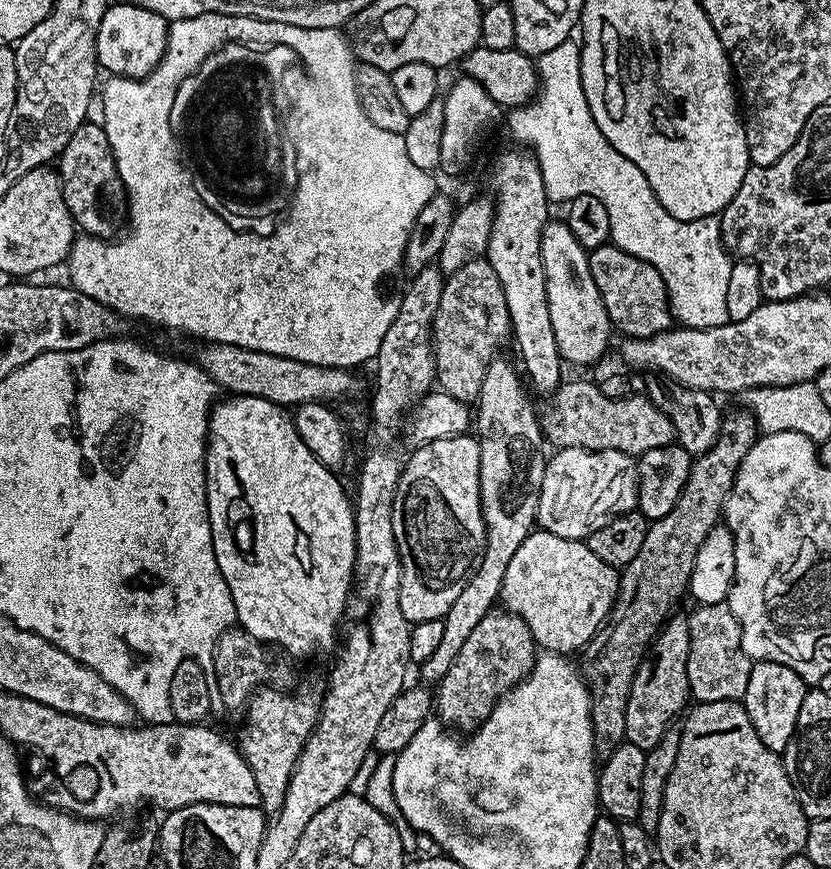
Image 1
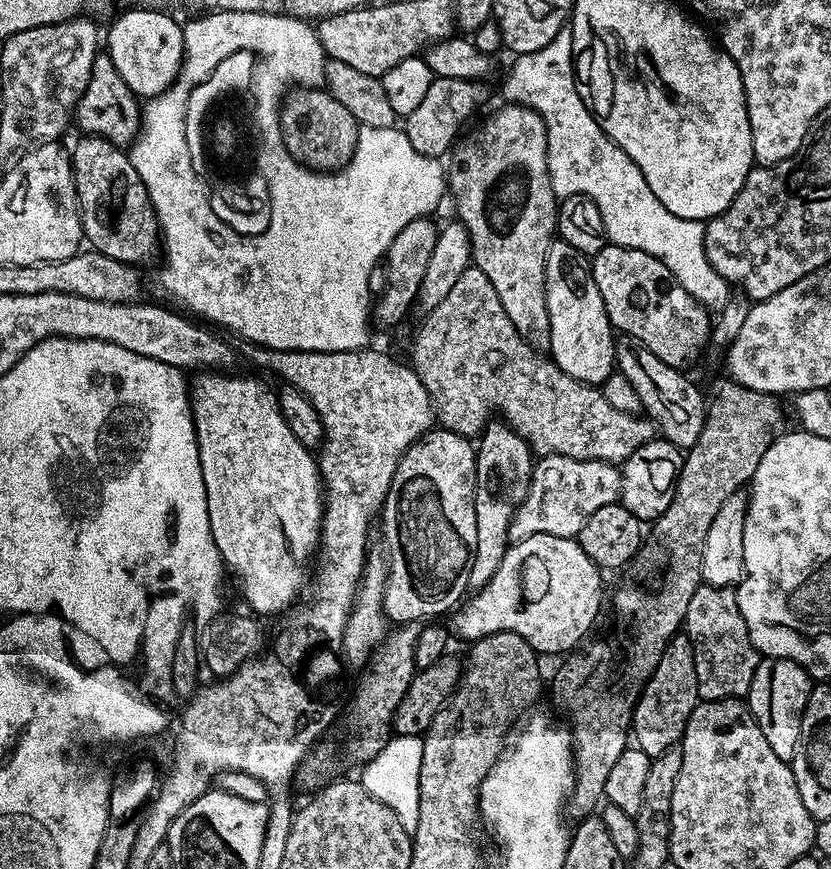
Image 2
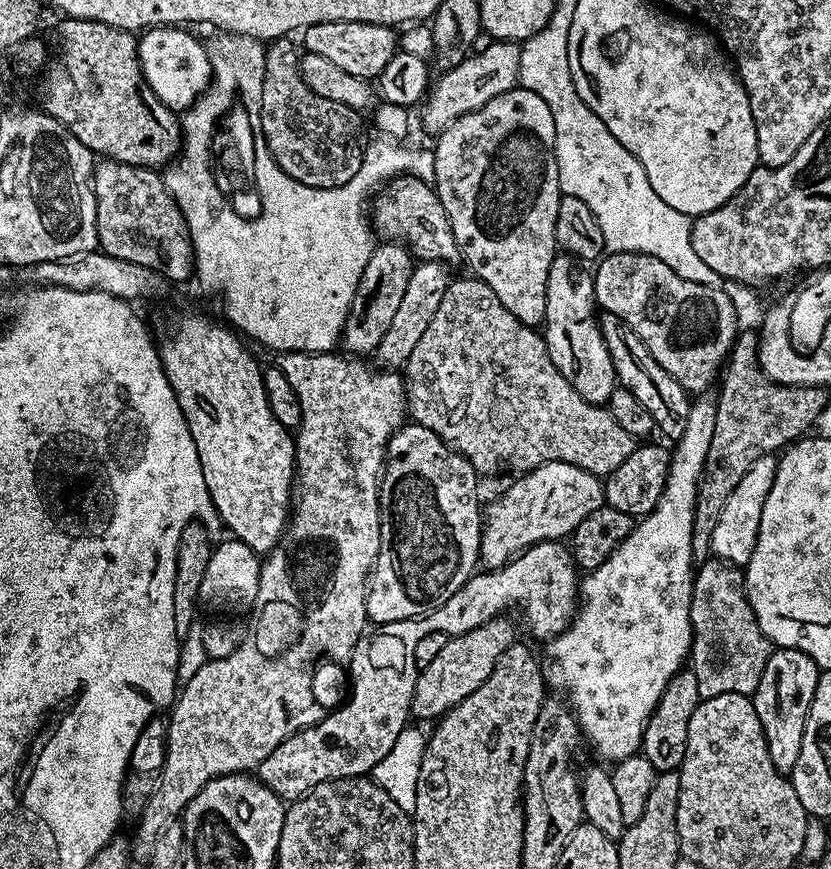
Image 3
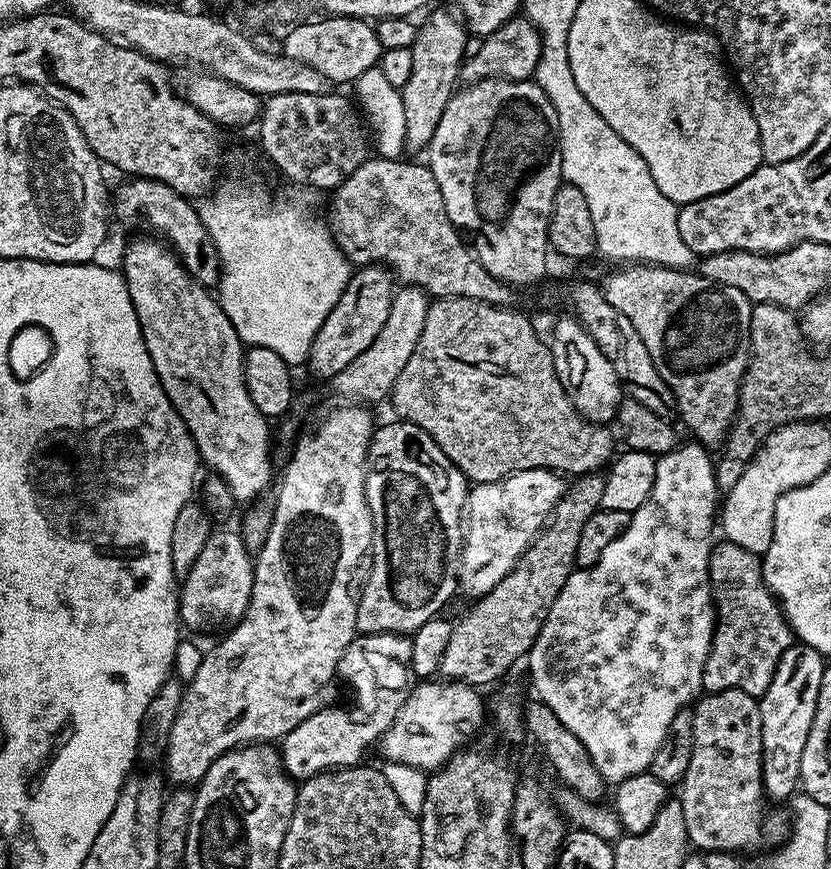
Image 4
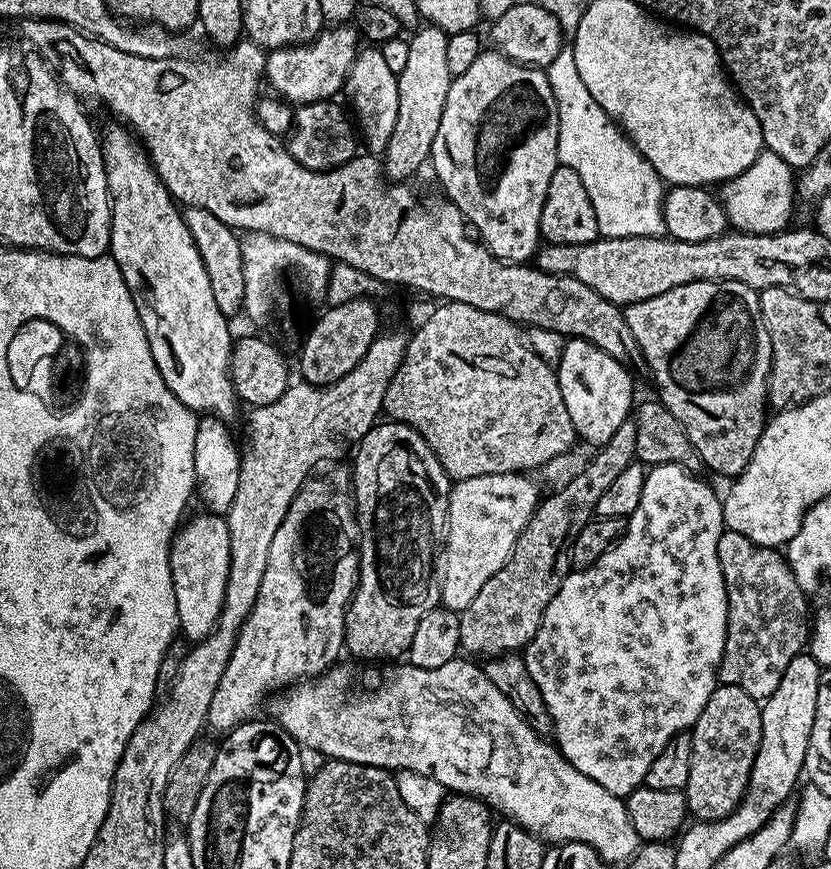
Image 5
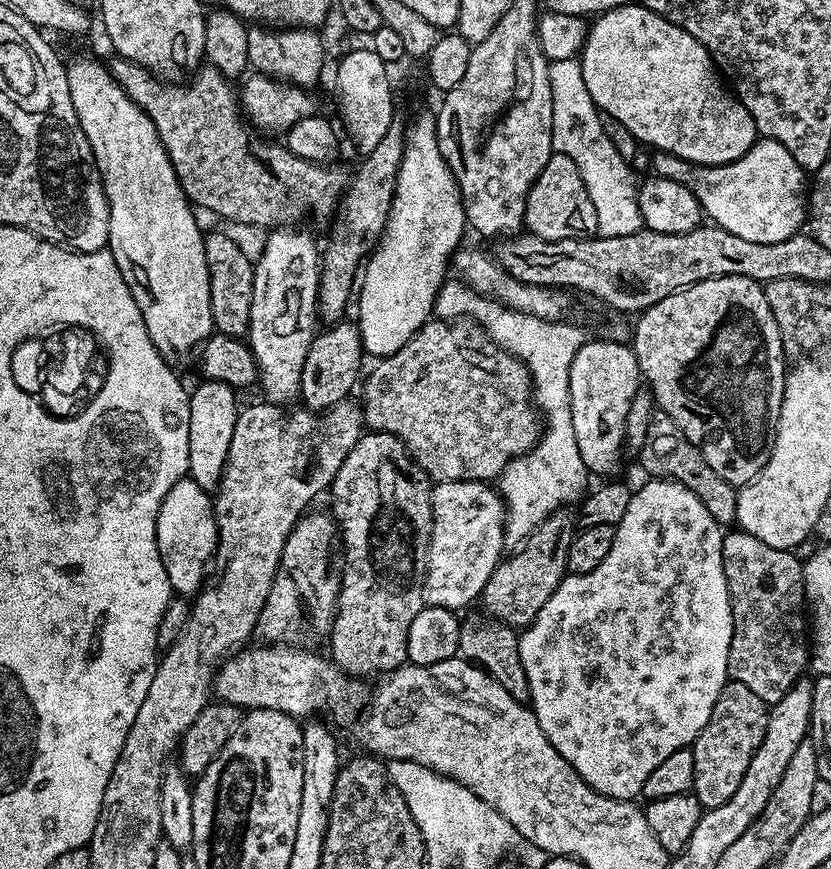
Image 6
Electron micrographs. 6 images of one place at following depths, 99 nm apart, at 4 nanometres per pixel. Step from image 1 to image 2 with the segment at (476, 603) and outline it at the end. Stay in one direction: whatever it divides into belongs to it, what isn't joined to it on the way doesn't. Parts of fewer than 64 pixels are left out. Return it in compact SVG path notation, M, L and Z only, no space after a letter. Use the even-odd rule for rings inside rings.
M493 418L478 437L476 450L476 493L474 494L474 522L478 522L478 546L474 550L474 562L470 566L469 589L486 586L494 578L502 558L509 546L508 531L516 511L522 506L530 490L534 453L532 448L518 433L504 423Z

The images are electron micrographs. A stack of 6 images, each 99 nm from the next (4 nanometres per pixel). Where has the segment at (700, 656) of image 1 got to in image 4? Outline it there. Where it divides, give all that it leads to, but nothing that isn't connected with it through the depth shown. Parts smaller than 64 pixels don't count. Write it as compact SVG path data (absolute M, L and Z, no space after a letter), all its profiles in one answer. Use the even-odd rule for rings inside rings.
M721 539L713 543L708 569L712 602L716 606L716 629L702 670L703 691L737 688L759 698L764 695L766 686L770 686L770 678L774 678L782 654L786 654L794 642L792 627L766 586L762 560L757 553L742 550L742 546Z

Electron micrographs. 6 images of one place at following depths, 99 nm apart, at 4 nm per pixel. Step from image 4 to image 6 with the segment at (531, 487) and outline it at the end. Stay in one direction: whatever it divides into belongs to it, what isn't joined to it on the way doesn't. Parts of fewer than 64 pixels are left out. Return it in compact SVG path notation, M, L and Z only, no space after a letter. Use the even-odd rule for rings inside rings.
M441 480L432 490L432 537L428 543L428 570L424 573L424 603L427 606L442 606L453 610L461 610L474 600L481 599L486 582L490 574L494 574L497 564L500 563L506 552L504 543L504 499L491 483L483 480Z

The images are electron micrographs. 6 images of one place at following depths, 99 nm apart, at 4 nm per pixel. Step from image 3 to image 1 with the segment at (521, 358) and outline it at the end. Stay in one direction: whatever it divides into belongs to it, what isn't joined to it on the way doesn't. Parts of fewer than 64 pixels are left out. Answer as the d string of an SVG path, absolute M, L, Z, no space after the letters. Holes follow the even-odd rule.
M486 258L466 262L460 270L447 273L442 302L438 302L432 323L435 383L454 398L475 401L480 395L482 378L486 378L486 370L509 332L506 294L502 294L502 282L498 282L498 274L494 274L494 266ZM572 380L561 383L550 400L552 405L542 412L542 427L544 439L553 449L618 450L638 458L646 450L658 450L658 446L671 444L676 438L670 418L643 394L606 398L593 381Z

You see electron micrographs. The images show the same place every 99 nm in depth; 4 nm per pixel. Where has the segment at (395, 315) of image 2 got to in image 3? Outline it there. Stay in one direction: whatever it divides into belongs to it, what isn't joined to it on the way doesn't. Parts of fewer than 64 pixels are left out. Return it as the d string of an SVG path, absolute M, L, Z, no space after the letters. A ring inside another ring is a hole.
M380 242L373 247L372 257L370 262L366 262L366 270L362 270L354 302L344 323L342 348L345 353L357 358L368 358L375 353L386 330L390 330L390 322L394 322L394 313L406 294L413 267L414 257L404 245Z

